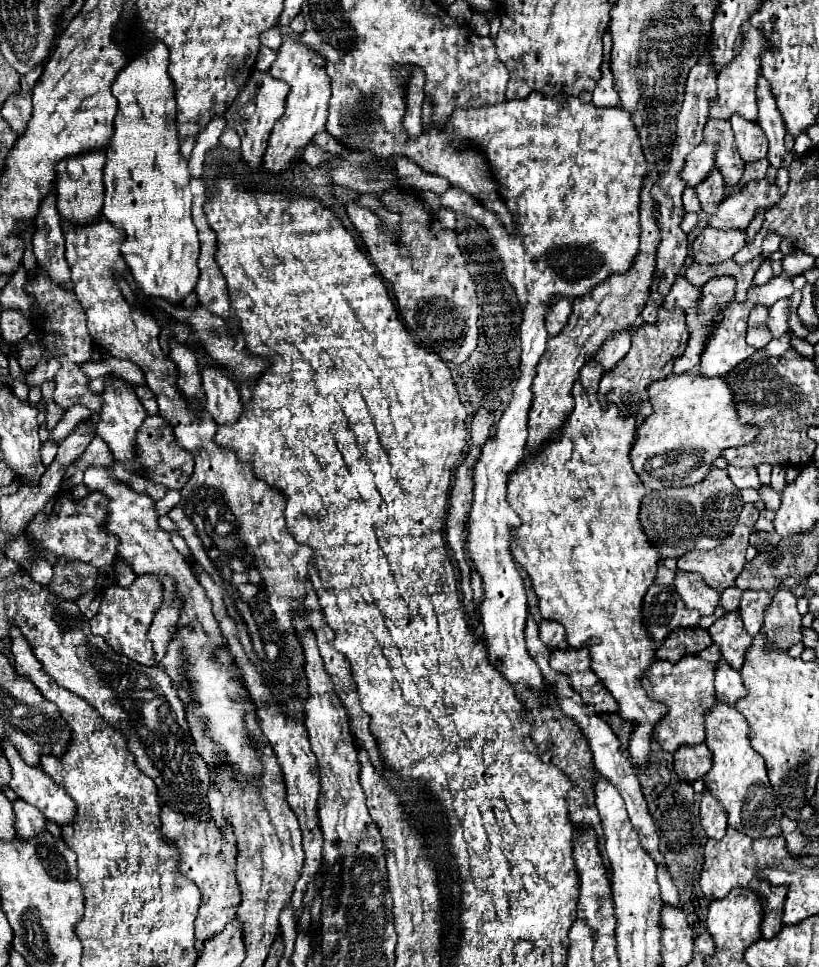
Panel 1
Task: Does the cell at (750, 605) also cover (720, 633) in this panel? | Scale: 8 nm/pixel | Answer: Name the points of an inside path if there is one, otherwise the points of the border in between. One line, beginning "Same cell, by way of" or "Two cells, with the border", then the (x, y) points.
Two cells, with the border (738, 612), (740, 613), (742, 624), (744, 624), (746, 632), (749, 633), (750, 636), (752, 636)

